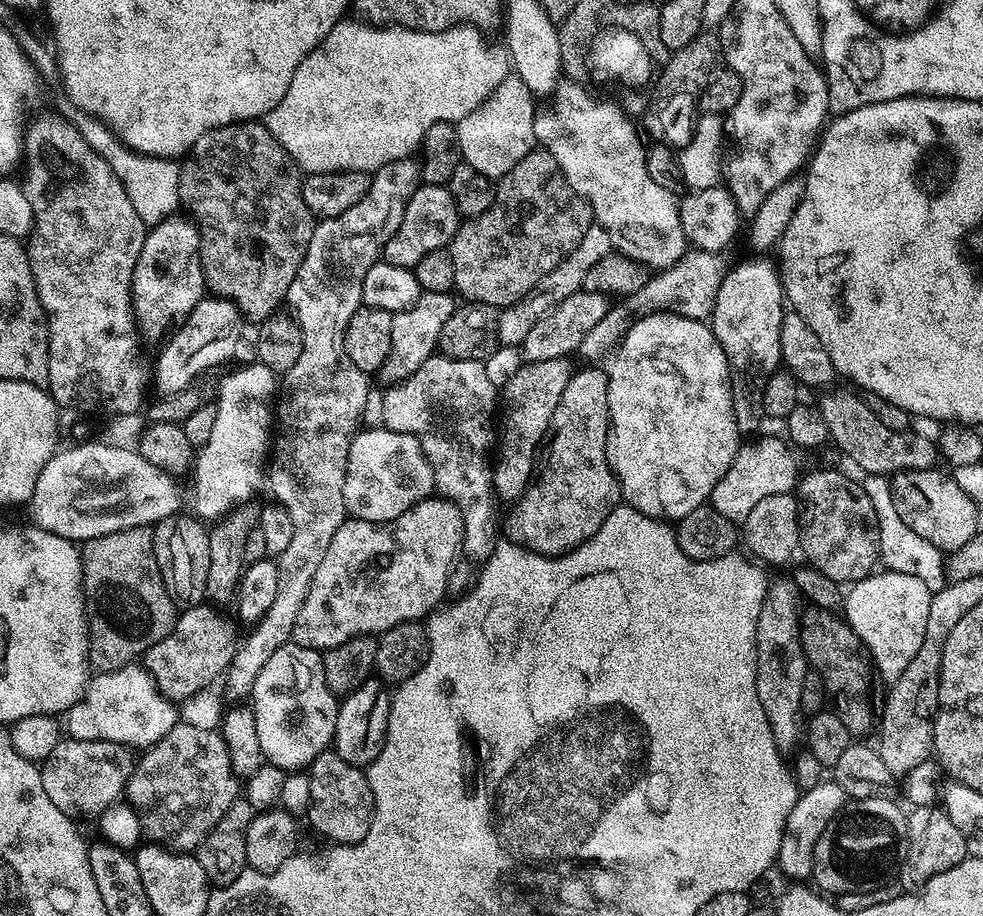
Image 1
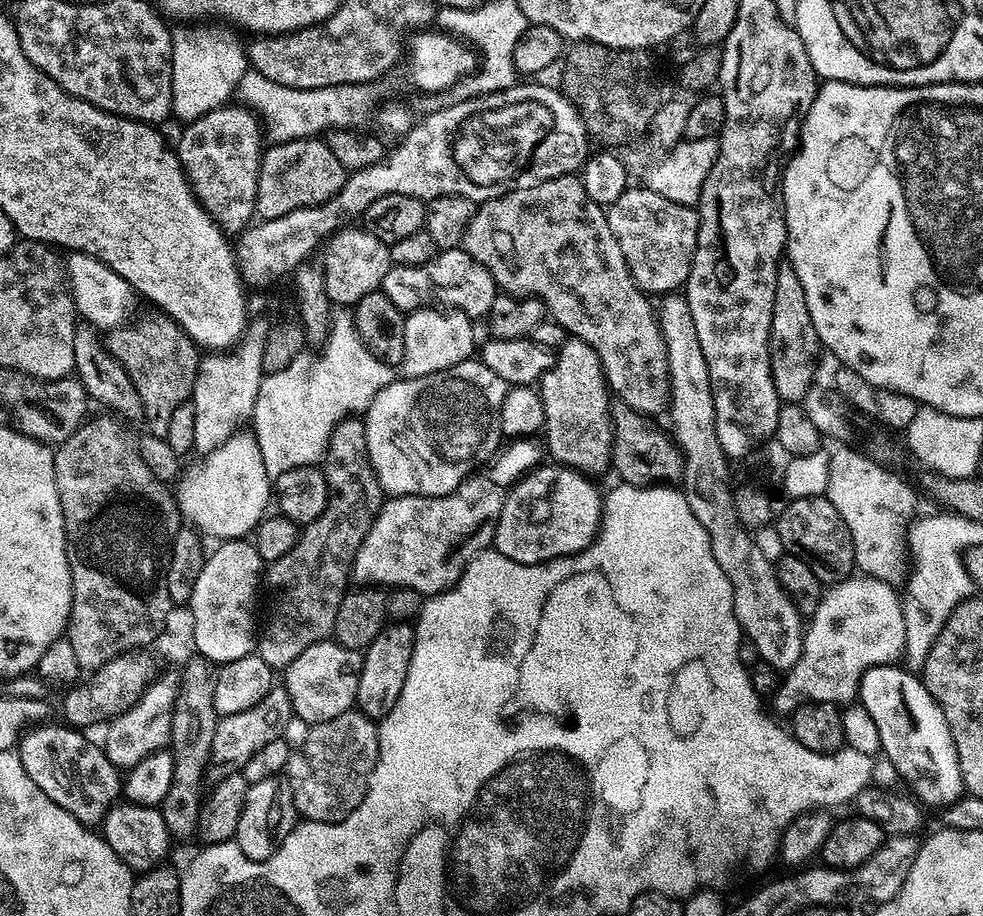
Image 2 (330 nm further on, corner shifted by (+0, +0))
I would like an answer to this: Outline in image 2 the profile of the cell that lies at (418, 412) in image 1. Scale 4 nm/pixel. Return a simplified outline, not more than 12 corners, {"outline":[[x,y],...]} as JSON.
{"outline":[[407,313],[403,375],[425,376],[478,348],[473,317]]}

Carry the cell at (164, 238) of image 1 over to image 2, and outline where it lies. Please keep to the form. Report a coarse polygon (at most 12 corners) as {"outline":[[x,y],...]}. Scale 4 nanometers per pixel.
{"outline":[[229,102],[174,151],[225,234],[256,216],[260,116]]}

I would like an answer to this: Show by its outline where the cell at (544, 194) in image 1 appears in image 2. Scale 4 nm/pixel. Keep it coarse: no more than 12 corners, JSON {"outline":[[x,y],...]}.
{"outline":[[579,175],[477,207],[462,245],[543,301],[615,399],[672,398],[652,300]]}

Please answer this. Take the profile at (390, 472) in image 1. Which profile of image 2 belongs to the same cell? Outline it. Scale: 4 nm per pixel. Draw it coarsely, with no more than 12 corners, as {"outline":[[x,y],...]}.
{"outline":[[476,358],[396,378],[363,417],[389,497],[445,496],[502,444]]}

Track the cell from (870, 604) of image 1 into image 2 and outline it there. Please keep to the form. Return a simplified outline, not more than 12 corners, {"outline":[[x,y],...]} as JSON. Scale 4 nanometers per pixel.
{"outline":[[891,583],[831,585],[774,700],[847,706],[904,656]]}

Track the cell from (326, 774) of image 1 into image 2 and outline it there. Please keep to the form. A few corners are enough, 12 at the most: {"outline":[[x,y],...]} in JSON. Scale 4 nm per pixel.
{"outline":[[359,710],[313,724],[286,769],[305,821],[360,805],[380,753]]}

